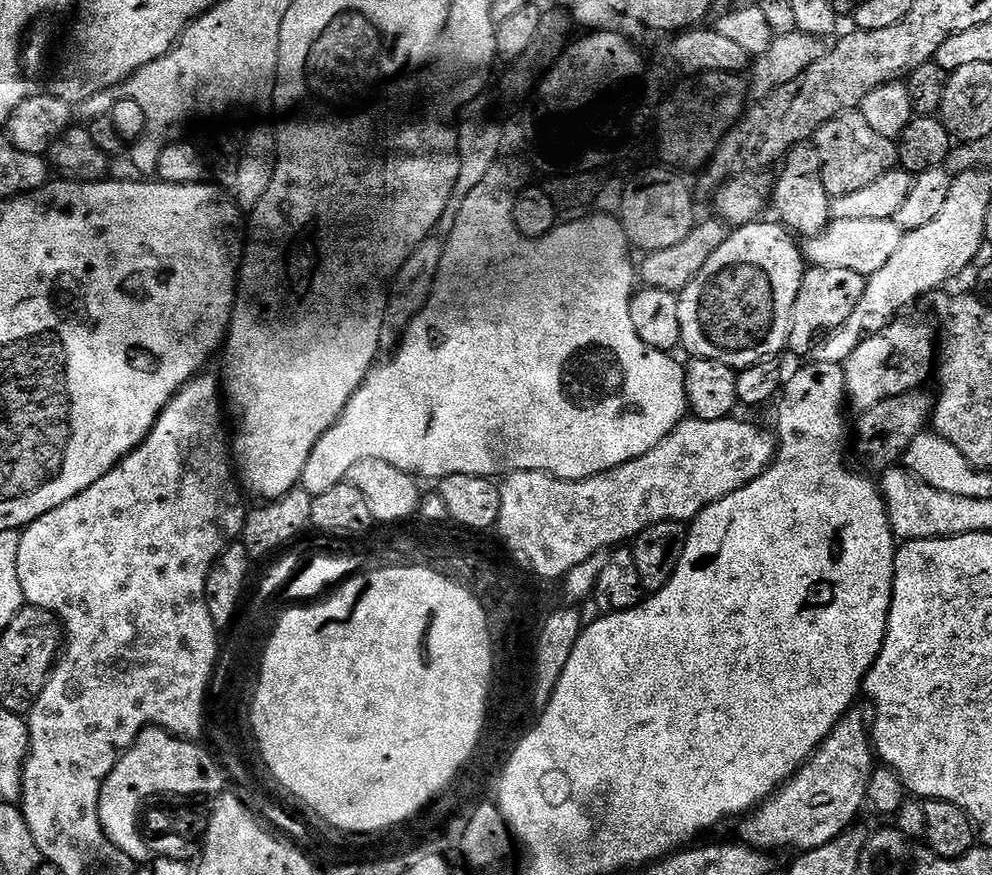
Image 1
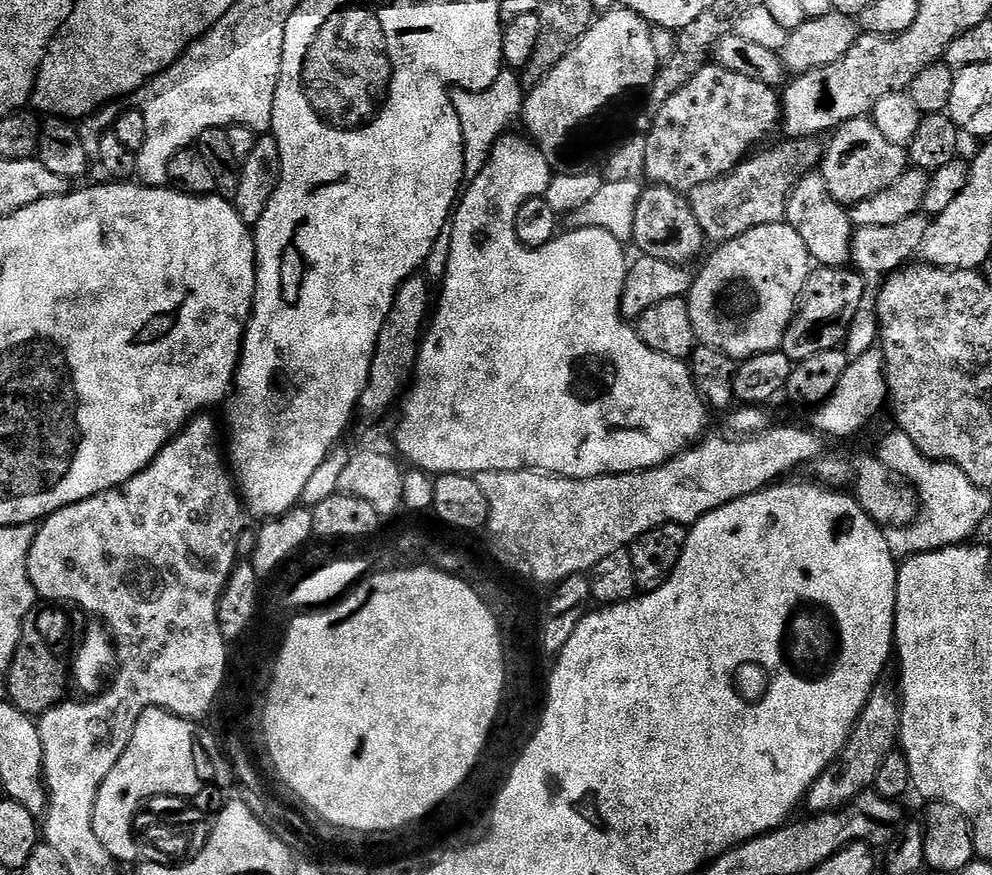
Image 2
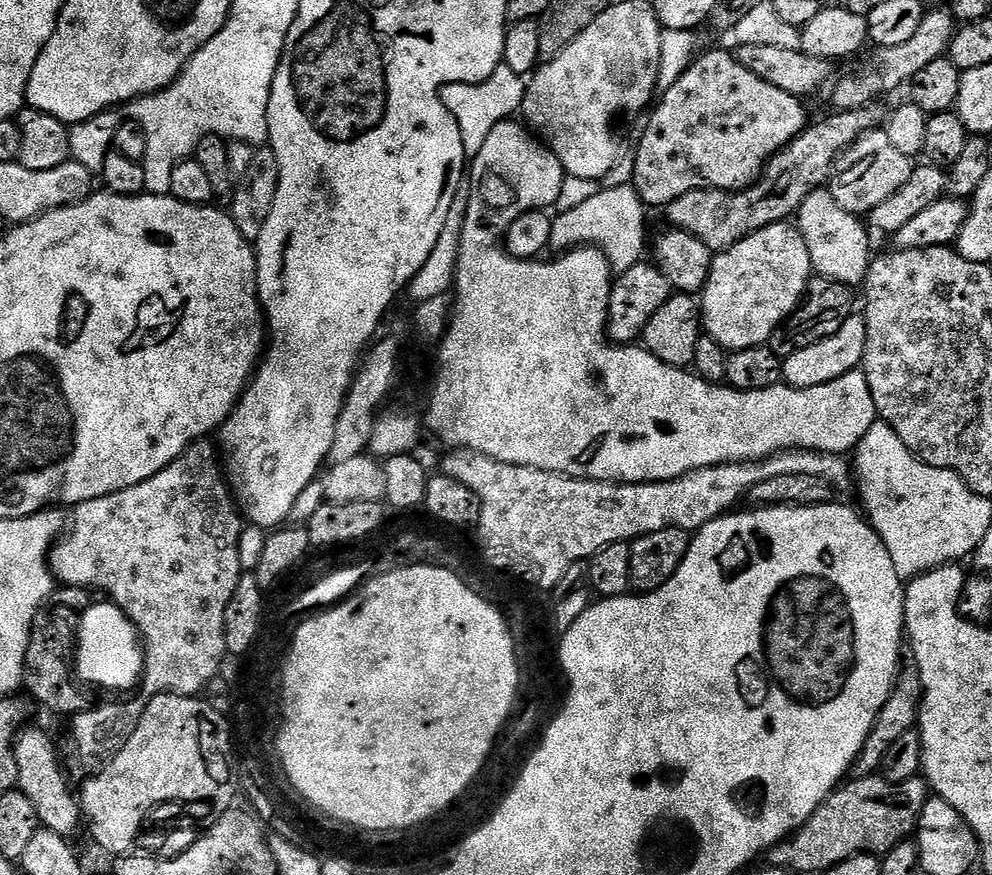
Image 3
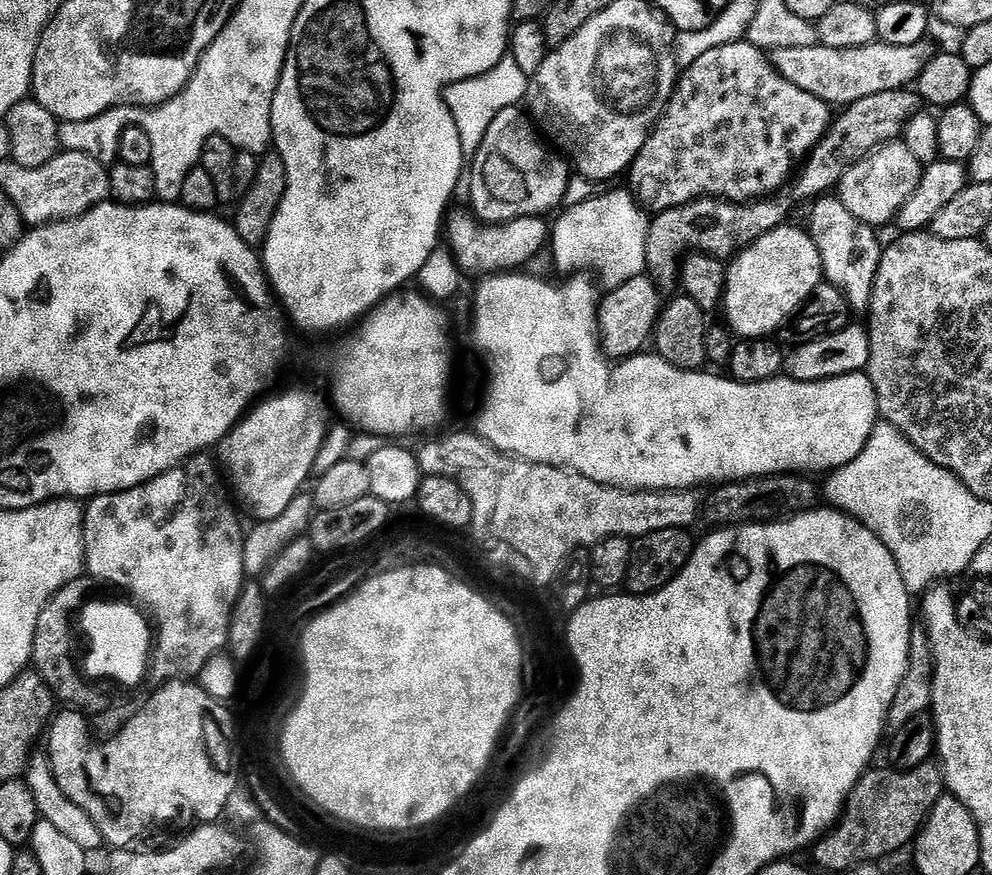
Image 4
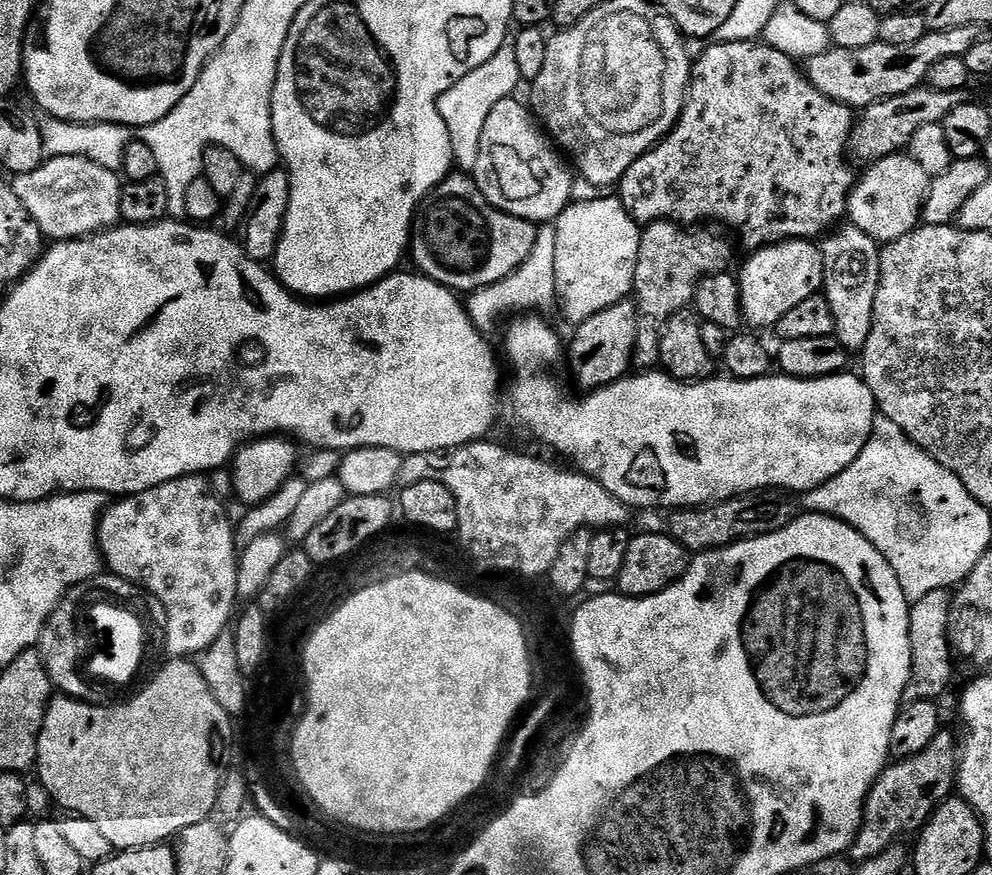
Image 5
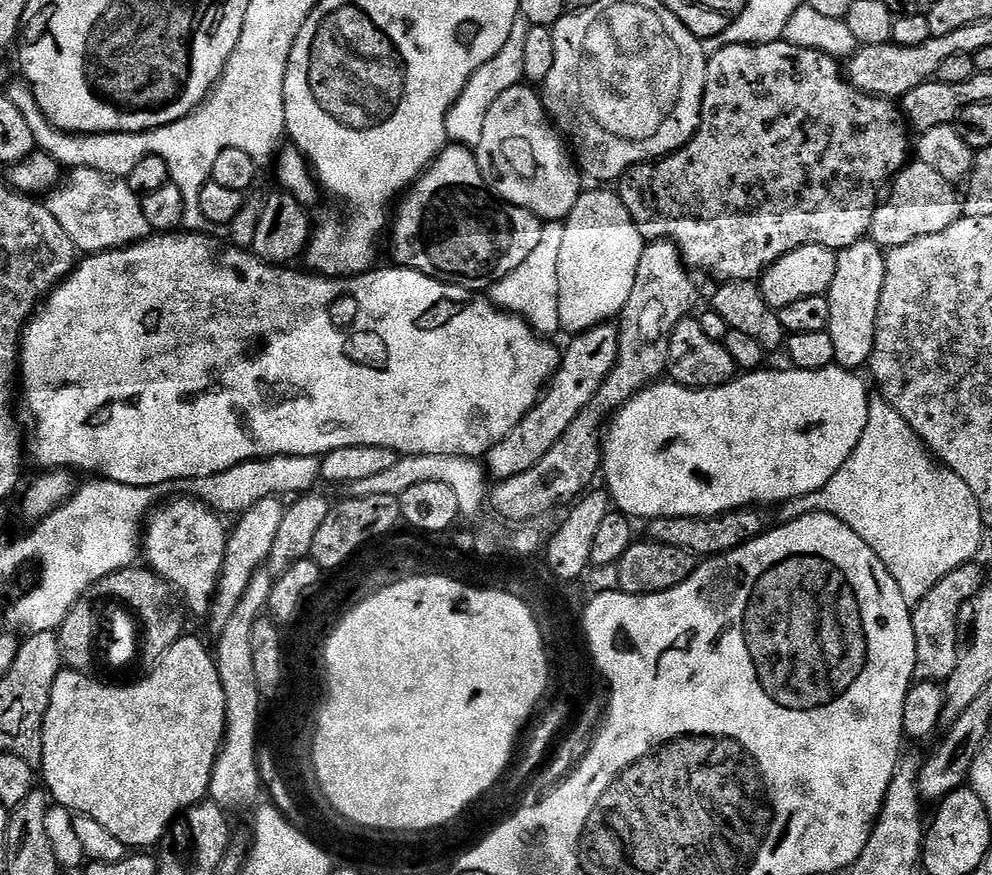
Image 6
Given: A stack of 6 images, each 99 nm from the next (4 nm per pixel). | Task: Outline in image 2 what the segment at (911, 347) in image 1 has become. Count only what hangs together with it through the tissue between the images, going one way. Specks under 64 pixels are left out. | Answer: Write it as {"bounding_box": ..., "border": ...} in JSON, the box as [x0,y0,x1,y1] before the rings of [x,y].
{"bounding_box":[811,350,888,437],"border":[[[879,350],[867,352],[849,363],[832,395],[813,411],[816,413],[812,416],[811,427],[825,437],[852,436],[862,431],[879,414],[880,407],[883,404],[885,407],[887,400],[888,377],[884,375],[884,354]]]}

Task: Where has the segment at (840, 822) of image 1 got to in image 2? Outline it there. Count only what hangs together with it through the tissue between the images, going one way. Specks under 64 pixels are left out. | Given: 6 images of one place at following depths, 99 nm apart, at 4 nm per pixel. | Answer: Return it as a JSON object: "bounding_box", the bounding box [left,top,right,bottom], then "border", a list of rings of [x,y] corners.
{"bounding_box":[806,686,900,812],"border":[[[877,686],[870,694],[860,717],[856,719],[846,746],[836,756],[834,763],[812,784],[806,797],[808,812],[837,812],[845,808],[860,792],[871,789],[878,778],[878,766],[886,762],[888,755],[897,747],[900,735],[900,693],[895,687]]]}

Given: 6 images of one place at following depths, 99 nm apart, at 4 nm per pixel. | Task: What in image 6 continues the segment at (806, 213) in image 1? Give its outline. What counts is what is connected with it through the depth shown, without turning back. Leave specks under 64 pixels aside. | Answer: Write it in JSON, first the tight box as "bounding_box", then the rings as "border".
{"bounding_box":[827,238,886,370],"border":[[[870,238],[860,240],[854,246],[842,248],[836,252],[836,269],[834,282],[830,286],[827,297],[830,302],[830,342],[834,342],[834,358],[836,364],[845,370],[860,370],[872,359],[874,342],[876,341],[876,323],[878,322],[878,298],[882,298],[882,282],[886,282],[886,252]]]}

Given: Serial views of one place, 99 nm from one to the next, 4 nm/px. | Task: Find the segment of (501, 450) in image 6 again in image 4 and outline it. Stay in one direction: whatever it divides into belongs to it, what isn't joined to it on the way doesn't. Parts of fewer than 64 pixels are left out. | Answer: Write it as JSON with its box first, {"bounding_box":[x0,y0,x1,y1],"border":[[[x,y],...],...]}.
{"bounding_box":[598,274,662,362],"border":[[[641,274],[630,278],[630,282],[622,282],[622,286],[605,291],[598,304],[598,337],[599,350],[609,361],[619,362],[627,360],[629,356],[639,356],[649,347],[656,330],[656,318],[660,315],[662,307],[658,289],[647,275]]]}

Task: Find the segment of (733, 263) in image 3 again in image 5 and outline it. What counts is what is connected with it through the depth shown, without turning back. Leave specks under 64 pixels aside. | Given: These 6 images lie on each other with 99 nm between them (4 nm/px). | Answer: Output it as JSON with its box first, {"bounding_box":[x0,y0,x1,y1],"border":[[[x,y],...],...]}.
{"bounding_box":[738,240,824,329],"border":[[[784,240],[781,244],[770,244],[766,248],[755,249],[752,256],[744,264],[744,269],[738,272],[740,286],[740,309],[745,321],[748,320],[753,329],[775,329],[776,323],[794,306],[806,302],[806,298],[817,295],[824,286],[824,254],[819,243],[811,240]]]}

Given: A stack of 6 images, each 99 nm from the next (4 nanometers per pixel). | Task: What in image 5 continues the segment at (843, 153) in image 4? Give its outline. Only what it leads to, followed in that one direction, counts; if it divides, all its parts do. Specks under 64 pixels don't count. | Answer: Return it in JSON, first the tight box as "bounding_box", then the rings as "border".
{"bounding_box":[850,86,965,166],"border":[[[927,86],[914,90],[906,90],[906,94],[898,94],[894,98],[886,98],[874,102],[869,108],[859,113],[852,129],[850,152],[861,160],[861,165],[867,166],[878,162],[887,156],[903,153],[908,143],[927,124],[943,124],[946,114],[954,110],[954,106],[965,103],[964,92],[943,92]]]}

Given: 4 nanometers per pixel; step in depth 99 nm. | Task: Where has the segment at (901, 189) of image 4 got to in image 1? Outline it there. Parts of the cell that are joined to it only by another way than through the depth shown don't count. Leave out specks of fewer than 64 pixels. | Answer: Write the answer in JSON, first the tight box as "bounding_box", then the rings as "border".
{"bounding_box":[814,110,898,198],"border":[[[858,110],[835,116],[826,122],[826,126],[816,132],[814,146],[820,155],[822,186],[826,186],[829,196],[833,198],[865,189],[898,164],[897,141],[882,138],[882,134],[877,134]]]}

